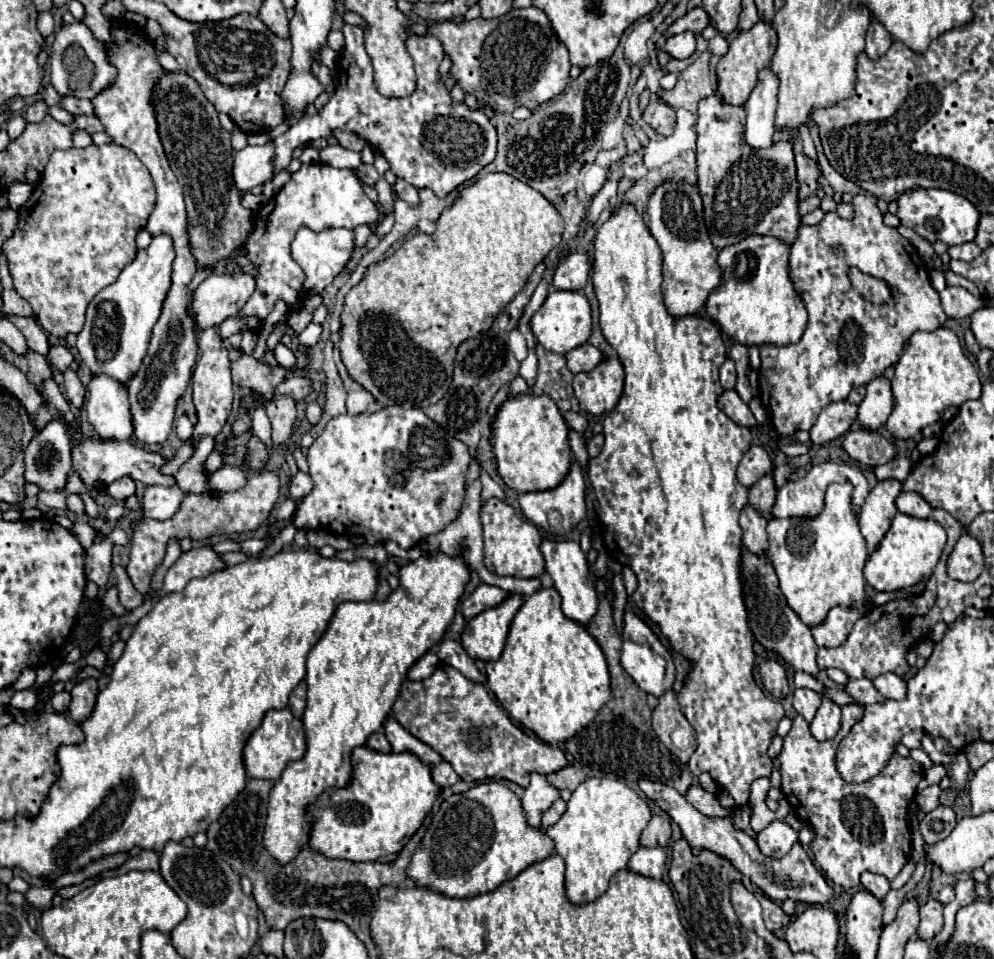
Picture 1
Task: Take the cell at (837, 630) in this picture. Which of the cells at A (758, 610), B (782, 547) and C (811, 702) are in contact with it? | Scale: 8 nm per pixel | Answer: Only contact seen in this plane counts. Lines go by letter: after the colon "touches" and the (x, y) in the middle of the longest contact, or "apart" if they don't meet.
A: touches (813, 638)
B: touches (834, 607)
C: apart

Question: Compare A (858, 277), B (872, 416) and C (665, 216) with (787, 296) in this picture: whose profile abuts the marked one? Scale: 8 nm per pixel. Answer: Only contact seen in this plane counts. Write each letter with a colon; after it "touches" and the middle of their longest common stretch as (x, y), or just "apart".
A: apart
B: apart
C: touches (720, 277)

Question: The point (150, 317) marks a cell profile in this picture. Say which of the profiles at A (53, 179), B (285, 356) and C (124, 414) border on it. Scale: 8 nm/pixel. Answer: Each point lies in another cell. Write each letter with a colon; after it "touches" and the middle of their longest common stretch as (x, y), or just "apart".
A: touches (102, 289)
B: apart
C: touches (111, 378)

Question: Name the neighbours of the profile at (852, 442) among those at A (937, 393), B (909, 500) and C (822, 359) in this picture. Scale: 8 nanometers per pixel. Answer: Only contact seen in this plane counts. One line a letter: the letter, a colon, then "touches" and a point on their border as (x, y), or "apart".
A: touches (890, 436)
B: apart
C: apart

